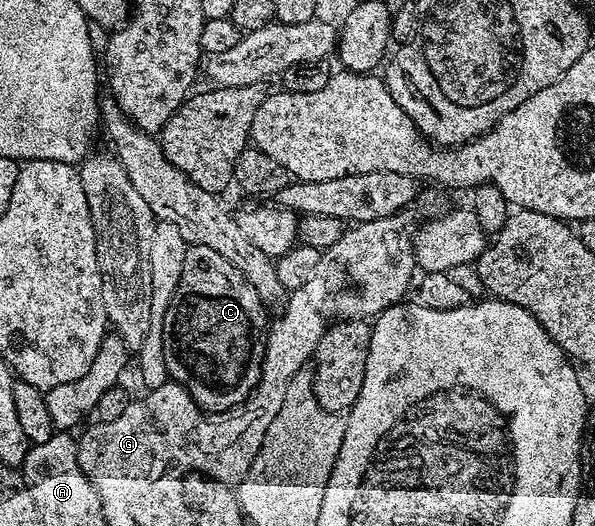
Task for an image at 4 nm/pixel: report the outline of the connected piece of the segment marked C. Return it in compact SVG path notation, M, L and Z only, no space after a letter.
M189 246L183 256L177 288L160 323L159 345L166 375L185 387L200 410L222 414L224 410L240 406L253 393L257 381L261 379L261 353L267 337L265 313L266 307L255 288L248 286L245 277L231 268L231 264L227 264L227 260L219 256L219 252L206 246Z

